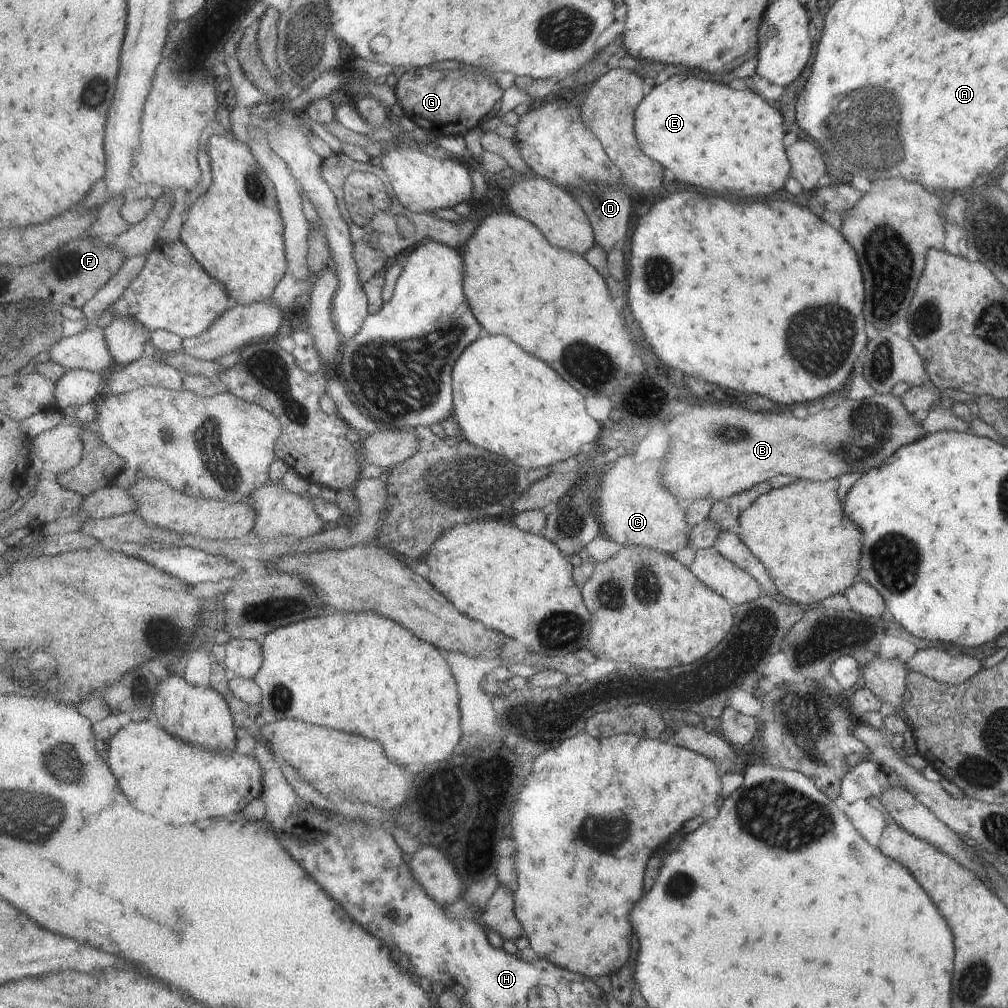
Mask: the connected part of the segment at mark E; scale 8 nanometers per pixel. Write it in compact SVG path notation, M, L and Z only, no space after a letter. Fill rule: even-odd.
M687 74L675 75L665 84L655 82L651 92L645 95L637 107L635 122L635 132L643 152L653 160L659 160L665 168L673 170L677 180L685 184L713 190L717 194L725 194L727 190L757 198L767 196L769 186L773 190L781 190L789 174L789 162L781 144L783 120L771 106L767 106L749 90L737 92L717 82L705 82Z

